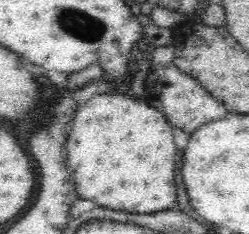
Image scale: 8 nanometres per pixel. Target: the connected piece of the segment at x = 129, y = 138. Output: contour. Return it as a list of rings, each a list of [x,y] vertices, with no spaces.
[[[99,94],[77,108],[71,134],[67,136],[67,170],[85,200],[93,200],[109,210],[133,214],[151,214],[167,210],[175,202],[175,158],[173,128],[167,118],[145,100],[127,98],[123,94]]]

